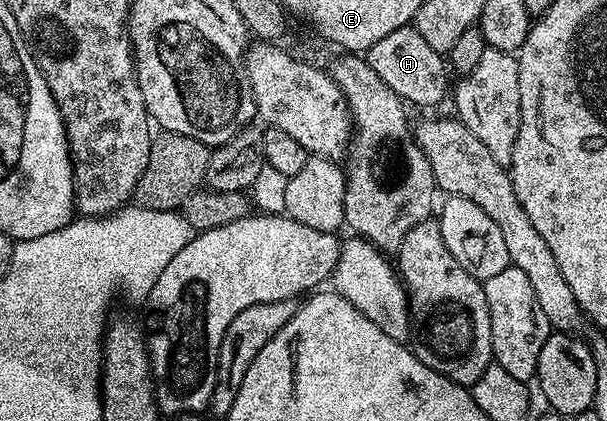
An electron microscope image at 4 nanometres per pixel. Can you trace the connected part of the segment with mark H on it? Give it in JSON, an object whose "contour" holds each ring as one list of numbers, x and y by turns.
{"contour":[[410,26,391,30,387,38,375,42,375,46,364,53,364,58,371,70,375,70,375,74,379,74,379,78,383,78,383,82,387,82,387,86,391,86,391,90,395,90,395,94,406,105,418,104,421,108,429,108,425,110,433,110,436,109,433,108,436,104,441,104,444,100,446,103,447,93,451,88,451,72,447,67,446,57,431,50,431,45,423,39,423,34,419,34,417,28]]}

